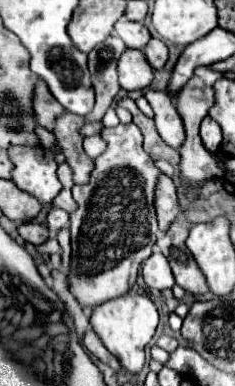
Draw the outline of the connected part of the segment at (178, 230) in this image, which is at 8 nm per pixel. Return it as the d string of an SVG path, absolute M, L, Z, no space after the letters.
M175 220L168 230L160 235L156 245L160 247L160 251L170 261L176 283L186 293L204 295L204 293L208 293L208 283L206 283L204 273L200 273L200 267L196 265L192 253L188 251L188 247L185 245L188 234L189 228L186 227L185 232L180 221Z

